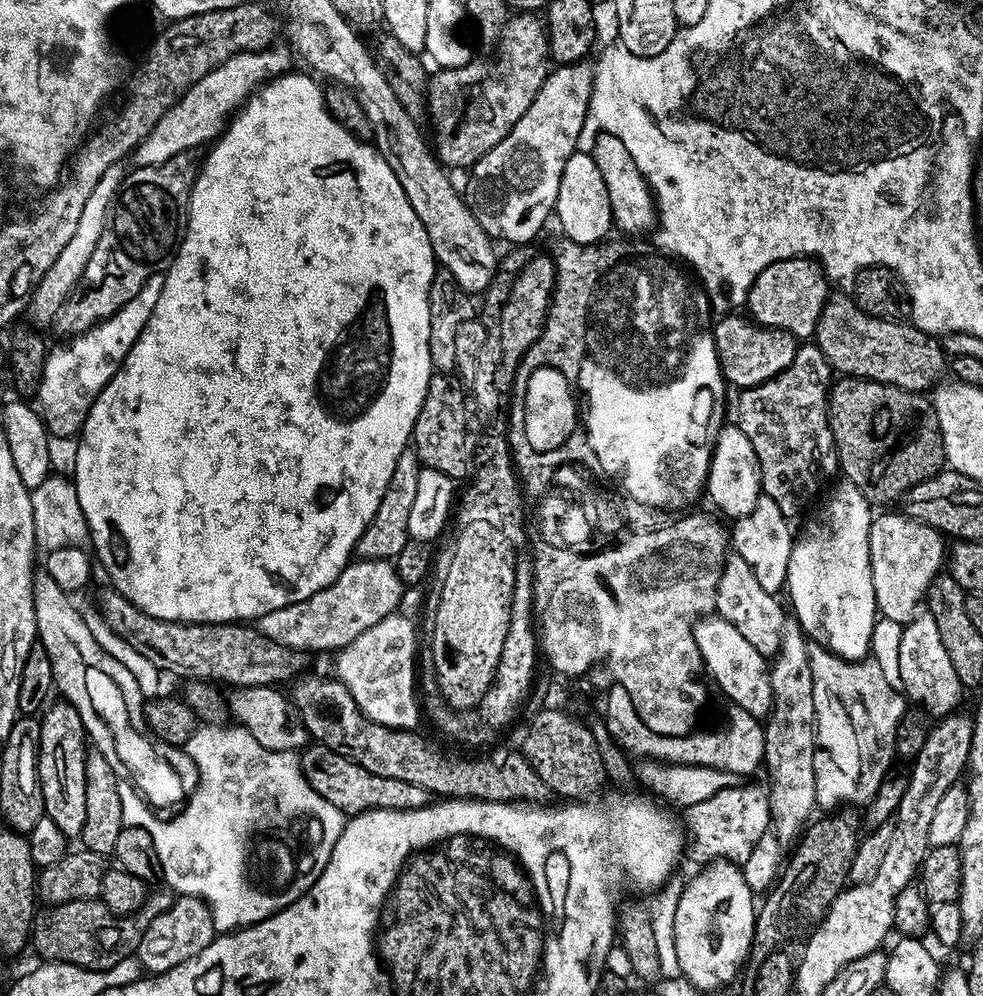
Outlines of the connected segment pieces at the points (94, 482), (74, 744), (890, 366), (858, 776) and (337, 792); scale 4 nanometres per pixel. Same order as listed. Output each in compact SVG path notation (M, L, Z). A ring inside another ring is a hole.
M292 70L265 83L263 87L253 92L239 111L227 121L226 127L207 149L207 151L209 150L208 157L199 165L196 181L188 199L188 229L184 231L184 241L180 244L176 260L169 266L168 271L163 273L164 285L158 294L158 302L154 306L142 334L126 354L123 364L92 404L92 409L88 411L83 429L78 436L80 445L76 448L74 483L78 502L82 506L82 514L88 523L91 547L96 547L97 557L95 556L95 559L98 564L98 559L100 559L105 574L112 579L111 587L115 591L121 592L129 602L138 606L138 610L159 620L176 620L180 624L252 622L270 610L290 606L294 602L302 602L313 596L318 590L335 582L340 576L340 571L350 563L350 557L353 555L358 538L374 518L374 510L378 510L378 502L382 502L386 482L390 482L390 474L394 474L394 466L398 462L402 450L409 447L412 428L416 425L416 419L422 410L422 402L426 398L428 383L431 382L434 375L430 358L428 295L432 279L436 277L438 271L438 263L431 250L430 238L427 237L422 222L419 221L413 207L410 206L394 170L380 157L371 143L350 134L328 113L327 106L324 104L324 93L325 89L321 86L319 88L310 77L299 76L296 70Z
M67 702L59 703L53 703L40 720L38 763L41 777L47 783L48 780L52 783L53 792L53 796L51 792L50 798L45 799L44 815L52 819L54 826L58 826L64 836L76 838L86 822L86 733L78 710L74 710L74 706Z
M833 291L822 306L814 343L826 354L833 373L844 378L873 380L893 384L907 392L927 393L933 386L928 382L928 364L945 355L943 343L903 319L883 320L866 314L847 291Z
M816 646L809 651L808 654L808 661L810 662L810 670L812 671L812 681L814 682L814 710L816 711L816 757L814 758L814 778L816 779L816 802L817 805L824 810L836 810L839 809L841 806L850 806L846 804L868 804L871 802L872 799L875 798L876 795L879 794L880 792L880 787L883 786L884 784L884 775L887 774L888 772L888 767L891 766L892 760L894 761L894 757L896 756L896 731L898 730L898 722L902 717L904 716L904 709L905 709L905 704L906 700L905 697L902 695L901 689L897 687L895 683L889 677L885 676L883 672L881 672L880 668L878 665L876 665L875 662L853 662L851 660L844 660L840 656L836 656L832 652L825 652L823 648Z
M311 746L299 757L300 771L310 782L310 786L326 802L338 806L345 814L371 812L373 808L391 808L402 792L401 785L390 778L382 778L354 761L349 760L343 752L331 752L323 746Z

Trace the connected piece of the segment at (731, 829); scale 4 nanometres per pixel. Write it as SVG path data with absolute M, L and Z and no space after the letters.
M763 785L726 788L708 800L687 807L684 814L684 826L690 839L686 856L698 864L696 866L713 865L715 858L724 858L723 861L736 866L744 865L772 822L768 791Z

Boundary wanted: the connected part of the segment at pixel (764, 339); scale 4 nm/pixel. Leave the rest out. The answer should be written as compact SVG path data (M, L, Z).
M724 314L715 321L712 337L718 354L720 372L725 381L732 384L736 390L745 388L756 388L759 384L765 384L772 380L782 370L786 370L794 362L794 354L798 347L796 337L790 335L786 330L767 328L757 324L755 320L747 315Z

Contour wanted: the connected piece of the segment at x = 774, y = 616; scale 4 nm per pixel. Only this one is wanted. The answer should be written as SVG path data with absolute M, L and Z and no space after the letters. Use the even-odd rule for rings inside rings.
M735 552L725 557L719 589L716 591L715 611L717 615L730 621L742 638L766 658L775 657L776 649L779 647L778 637L784 632L784 625L788 622L785 607L783 610L776 599L778 598L773 593L759 585L754 570L750 569L744 558Z

